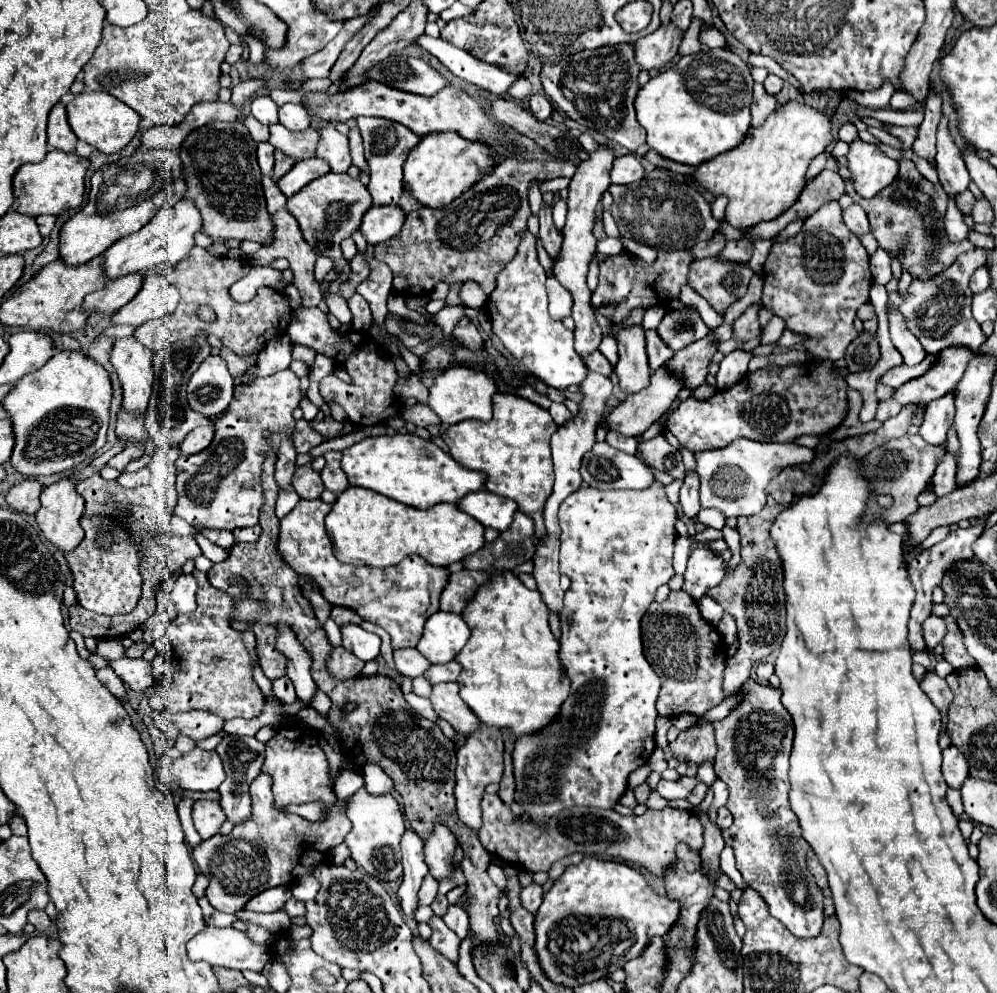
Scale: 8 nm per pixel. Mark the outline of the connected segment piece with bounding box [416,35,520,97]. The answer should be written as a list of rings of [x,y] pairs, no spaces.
[[[420,35],[416,43],[428,53],[432,53],[436,59],[440,59],[440,63],[446,65],[456,77],[468,83],[474,83],[480,89],[488,89],[490,93],[496,93],[496,95],[506,97],[512,83],[520,77],[520,75],[502,71],[494,65],[488,65],[444,39],[432,39],[432,37]]]

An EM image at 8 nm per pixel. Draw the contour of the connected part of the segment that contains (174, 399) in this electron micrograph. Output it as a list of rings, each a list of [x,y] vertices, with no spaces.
[[[198,335],[198,337],[176,341],[170,347],[164,347],[164,349],[154,353],[154,357],[152,357],[154,391],[152,391],[152,397],[150,397],[150,405],[148,405],[148,415],[144,419],[144,427],[146,427],[150,439],[156,445],[166,449],[170,443],[182,443],[182,439],[192,429],[202,427],[202,425],[214,425],[214,421],[210,421],[208,417],[202,417],[200,413],[192,413],[192,409],[188,409],[188,403],[186,403],[188,377],[210,355],[210,349],[212,347],[208,345],[206,337]]]

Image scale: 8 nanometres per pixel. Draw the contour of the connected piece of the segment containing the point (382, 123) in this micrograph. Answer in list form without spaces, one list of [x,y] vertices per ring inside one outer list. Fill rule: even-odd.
[[[358,117],[356,119],[362,139],[364,139],[364,155],[370,165],[370,183],[368,189],[372,193],[374,205],[398,205],[402,195],[402,165],[408,157],[408,153],[418,145],[420,137],[412,133],[408,127],[380,119],[380,117]]]

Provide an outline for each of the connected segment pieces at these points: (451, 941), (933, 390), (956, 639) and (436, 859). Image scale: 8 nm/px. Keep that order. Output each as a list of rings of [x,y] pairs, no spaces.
[[[432,915],[430,921],[428,921],[430,929],[432,929],[432,937],[430,937],[430,945],[442,953],[444,957],[448,957],[452,963],[458,961],[458,947],[460,947],[460,937],[456,937],[456,933],[452,933],[446,923]]]
[[[944,349],[944,353],[940,353],[940,363],[936,367],[932,367],[926,375],[898,387],[892,397],[900,405],[914,405],[918,401],[930,403],[934,399],[940,399],[952,393],[956,381],[962,377],[970,359],[972,353],[968,353],[968,349]]]
[[[946,615],[944,617],[946,623],[946,635],[944,635],[944,659],[948,663],[954,665],[954,669],[964,669],[964,667],[974,667],[976,663],[972,661],[972,657],[968,657],[968,651],[964,649],[962,641],[960,641],[960,631],[956,629],[956,621]]]
[[[436,823],[432,835],[426,839],[424,855],[430,867],[432,877],[440,881],[444,875],[450,875],[454,869],[454,849],[456,849],[456,837],[454,833],[442,825]]]

